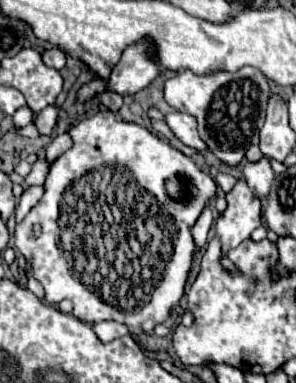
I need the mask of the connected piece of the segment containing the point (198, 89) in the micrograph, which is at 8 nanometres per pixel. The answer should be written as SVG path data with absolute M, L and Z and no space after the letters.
M242 67L236 73L218 71L216 75L180 71L174 79L166 81L164 97L176 111L196 117L200 139L208 145L208 151L212 151L228 167L236 167L244 159L246 149L252 143L258 143L258 131L264 125L270 87L268 79L264 79L264 75L254 67Z

